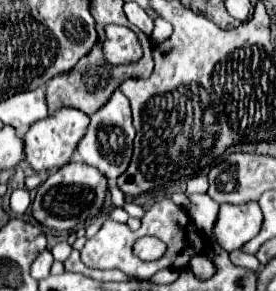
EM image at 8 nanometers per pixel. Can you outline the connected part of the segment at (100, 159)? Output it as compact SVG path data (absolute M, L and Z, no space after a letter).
M117 89L111 99L91 115L91 123L87 127L87 133L77 145L77 155L81 157L83 163L97 167L109 181L117 179L129 165L131 161L131 151L133 151L133 139L135 139L135 129L131 125L131 107L129 99Z

